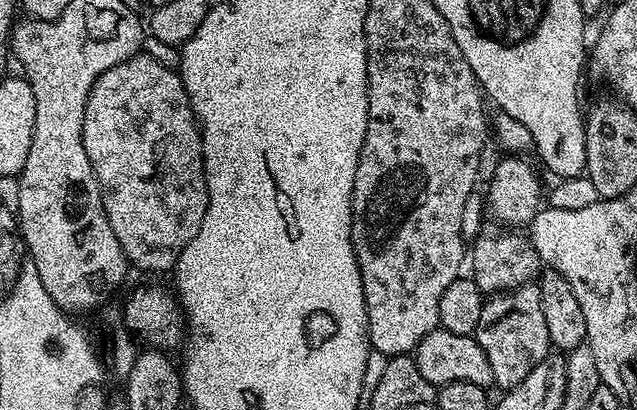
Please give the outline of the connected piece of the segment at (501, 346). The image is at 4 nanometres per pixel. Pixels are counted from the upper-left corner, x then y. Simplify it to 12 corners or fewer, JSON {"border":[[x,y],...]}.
{"border":[[539,286],[491,296],[474,338],[501,392],[550,354]]}

